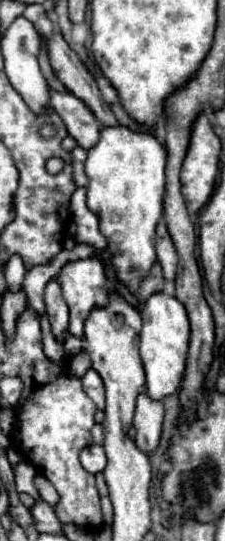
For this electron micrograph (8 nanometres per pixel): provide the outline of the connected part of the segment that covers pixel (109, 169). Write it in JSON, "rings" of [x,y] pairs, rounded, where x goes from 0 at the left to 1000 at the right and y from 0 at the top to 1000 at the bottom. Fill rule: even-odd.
{"rings":[[[556,231],[449,235],[449,257],[422,272],[396,275],[396,290],[378,298],[378,320],[396,327],[387,342],[387,379],[440,401],[440,423],[476,438],[484,464],[502,471],[502,497],[520,512],[582,530],[609,534],[618,519],[662,505],[689,486],[689,420],[724,397],[724,353],[733,353],[733,298],[742,272],[716,264],[671,242],[591,242]]]}

